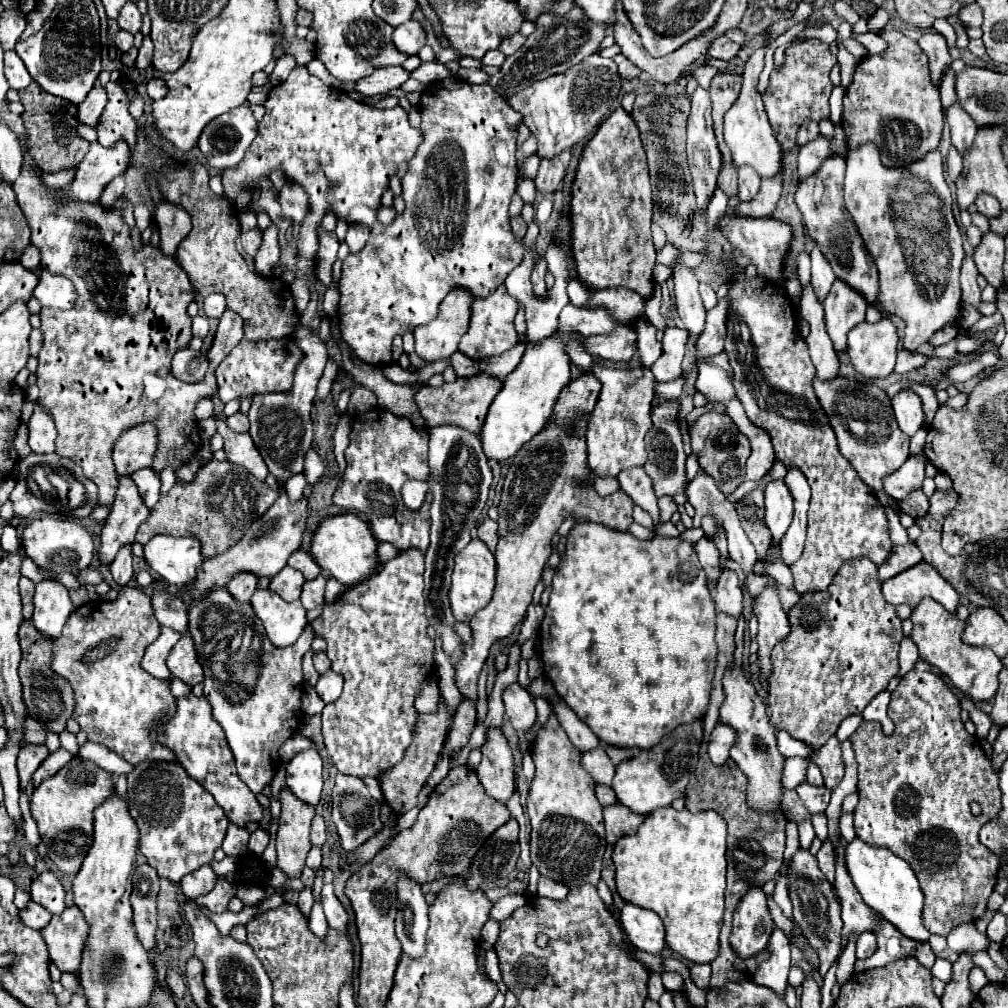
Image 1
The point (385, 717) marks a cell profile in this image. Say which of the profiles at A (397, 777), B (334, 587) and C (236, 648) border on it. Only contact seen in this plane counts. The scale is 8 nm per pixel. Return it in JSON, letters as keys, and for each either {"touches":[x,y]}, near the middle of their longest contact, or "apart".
{"A":{"touches":[405,750]},"B":{"touches":[337,598]},"C":{"touches":[312,630]}}

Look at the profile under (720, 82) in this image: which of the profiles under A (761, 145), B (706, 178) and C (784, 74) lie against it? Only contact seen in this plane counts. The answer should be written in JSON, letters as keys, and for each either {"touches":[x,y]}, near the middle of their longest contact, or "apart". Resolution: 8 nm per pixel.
{"A":{"touches":[723,118]},"B":{"touches":[713,127]},"C":"apart"}

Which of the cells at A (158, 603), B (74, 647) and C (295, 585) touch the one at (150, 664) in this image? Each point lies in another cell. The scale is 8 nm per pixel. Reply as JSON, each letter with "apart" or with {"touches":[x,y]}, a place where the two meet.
{"A":{"touches":[171,628]},"B":{"touches":[143,656]},"C":"apart"}

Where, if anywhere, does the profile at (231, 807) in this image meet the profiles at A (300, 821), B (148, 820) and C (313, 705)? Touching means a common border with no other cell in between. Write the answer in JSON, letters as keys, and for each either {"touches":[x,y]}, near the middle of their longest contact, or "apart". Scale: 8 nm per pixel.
{"A":"apart","B":{"touches":[205,789]},"C":"apart"}

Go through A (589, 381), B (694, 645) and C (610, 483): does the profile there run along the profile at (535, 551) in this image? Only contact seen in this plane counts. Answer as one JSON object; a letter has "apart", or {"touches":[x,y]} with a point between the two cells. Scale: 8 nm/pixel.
{"A":{"touches":[556,424]},"B":{"touches":[607,526]},"C":{"touches":[599,493]}}

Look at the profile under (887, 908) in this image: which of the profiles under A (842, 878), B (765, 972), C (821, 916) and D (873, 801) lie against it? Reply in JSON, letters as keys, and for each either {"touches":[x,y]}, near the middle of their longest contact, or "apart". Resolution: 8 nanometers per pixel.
{"A":{"touches":[854,885]},"B":"apart","C":"apart","D":{"touches":[911,869]}}

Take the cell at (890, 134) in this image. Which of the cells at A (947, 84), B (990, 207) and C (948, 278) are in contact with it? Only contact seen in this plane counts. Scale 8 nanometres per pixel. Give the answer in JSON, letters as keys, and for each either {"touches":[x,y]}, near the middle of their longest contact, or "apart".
{"A":{"touches":[940,97]},"B":"apart","C":{"touches":[878,155]}}

